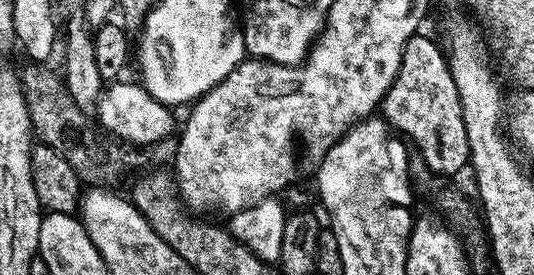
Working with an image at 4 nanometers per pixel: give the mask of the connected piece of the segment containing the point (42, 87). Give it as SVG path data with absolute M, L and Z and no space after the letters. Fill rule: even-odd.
M38 61L27 62L26 68L21 68L20 78L22 80L22 91L26 95L26 104L28 105L28 113L30 114L30 126L32 128L33 134L37 136L39 140L43 143L47 143L49 147L53 147L55 151L61 151L65 160L68 161L68 165L72 166L72 169L77 173L79 180L86 184L87 186L100 187L103 189L116 189L119 188L120 181L122 177L130 171L144 171L151 167L162 167L171 164L177 153L179 147L179 136L175 134L168 136L168 138L162 138L158 142L145 143L145 144L133 144L133 143L123 143L117 144L116 153L108 153L106 151L97 153L97 151L90 147L86 143L80 141L70 141L70 128L76 129L79 127L80 123L83 122L83 115L76 107L76 103L72 101L72 97L68 93L66 84L64 82L63 76L58 75L53 71L52 68L46 67L50 65L43 65ZM92 163L92 169L88 171L86 165Z

